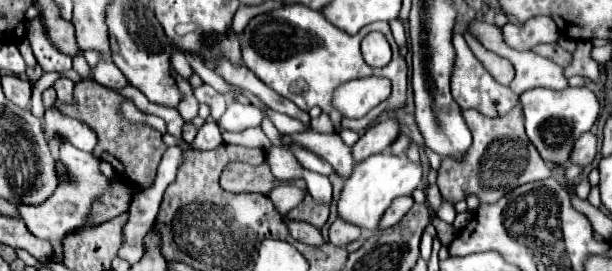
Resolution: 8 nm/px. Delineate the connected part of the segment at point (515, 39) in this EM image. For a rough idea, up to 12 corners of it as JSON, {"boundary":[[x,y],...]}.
{"boundary":[[546,16],[502,26],[504,40],[518,50],[556,42],[556,24]]}

